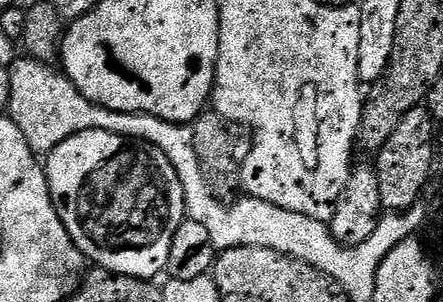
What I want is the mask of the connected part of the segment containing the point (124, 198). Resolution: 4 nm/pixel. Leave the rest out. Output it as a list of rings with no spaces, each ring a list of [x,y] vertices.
[[[87,131],[63,141],[47,155],[43,166],[55,209],[90,264],[114,275],[150,281],[166,270],[176,230],[187,218],[183,182],[162,149],[115,132]]]

